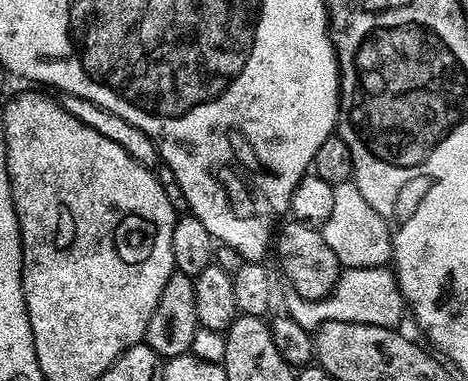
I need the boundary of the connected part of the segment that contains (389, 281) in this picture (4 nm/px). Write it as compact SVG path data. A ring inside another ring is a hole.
M388 266L345 269L336 287L319 301L306 301L297 294L290 294L286 309L301 327L315 331L323 322L359 322L364 325L396 328L405 316L407 306L398 287L396 274Z

